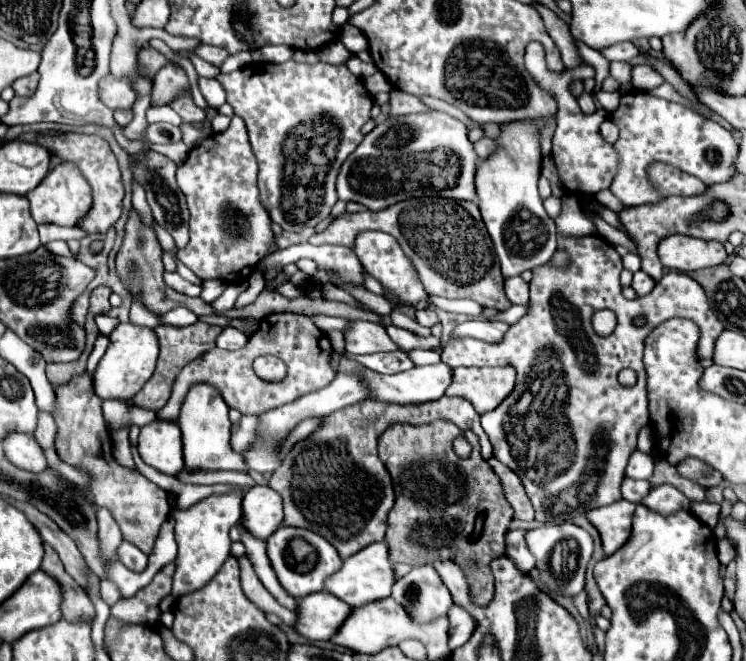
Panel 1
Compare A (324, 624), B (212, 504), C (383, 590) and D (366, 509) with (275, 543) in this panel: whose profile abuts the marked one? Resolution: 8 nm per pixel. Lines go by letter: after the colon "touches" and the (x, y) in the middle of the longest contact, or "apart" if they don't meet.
A: touches (310, 594)
B: apart
C: touches (332, 574)
D: touches (320, 536)

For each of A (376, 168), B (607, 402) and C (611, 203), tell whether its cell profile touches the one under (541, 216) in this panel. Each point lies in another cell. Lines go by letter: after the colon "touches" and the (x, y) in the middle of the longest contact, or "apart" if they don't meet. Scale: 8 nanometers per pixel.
A: touches (474, 181)
B: touches (542, 265)
C: apart

